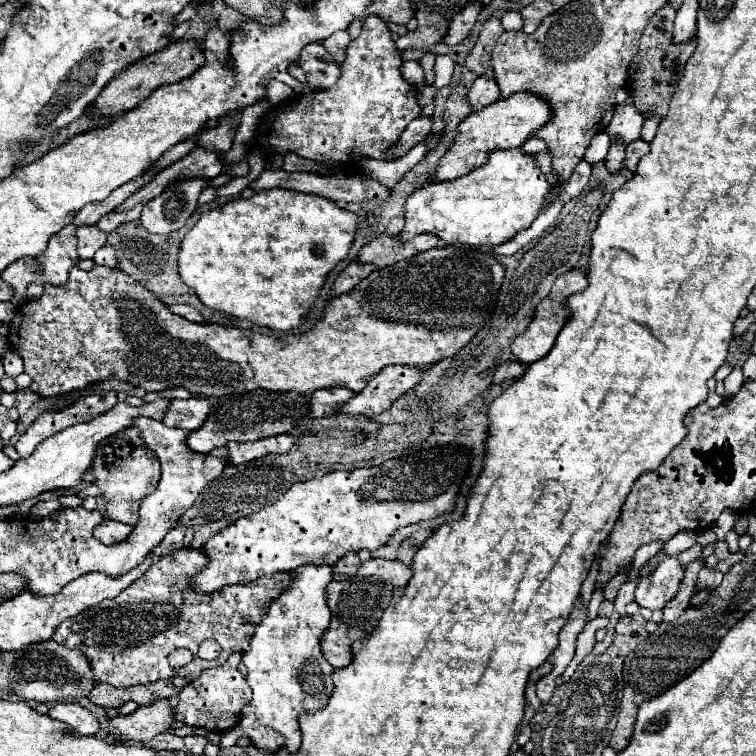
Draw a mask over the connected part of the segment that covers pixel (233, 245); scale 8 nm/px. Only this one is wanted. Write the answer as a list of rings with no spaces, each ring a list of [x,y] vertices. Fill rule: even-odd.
[[[271,188],[247,200],[233,200],[205,212],[179,248],[181,280],[195,290],[199,300],[235,318],[247,318],[273,330],[293,330],[313,310],[315,298],[329,272],[345,260],[357,230],[357,214],[339,208],[333,200],[315,194]]]

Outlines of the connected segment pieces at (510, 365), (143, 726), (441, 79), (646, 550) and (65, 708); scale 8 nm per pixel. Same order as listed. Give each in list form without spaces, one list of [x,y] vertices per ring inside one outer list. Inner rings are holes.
[[[509,360],[505,362],[497,372],[495,372],[495,378],[493,378],[493,384],[501,384],[503,380],[517,380],[525,374],[527,366],[523,362],[517,362],[517,360]]]
[[[161,698],[149,706],[137,708],[129,716],[117,716],[109,720],[109,730],[117,740],[139,740],[149,742],[157,734],[181,728],[183,724],[175,720],[171,704],[167,698]]]
[[[437,56],[435,60],[435,88],[445,88],[453,76],[453,60],[449,56]]]
[[[654,541],[649,544],[641,546],[635,553],[633,571],[629,573],[628,581],[633,581],[637,578],[638,572],[642,565],[644,565],[652,556],[657,554],[663,547],[664,542]]]
[[[77,702],[57,704],[49,710],[49,716],[65,722],[79,736],[95,736],[95,732],[99,732],[99,720],[95,718],[95,714]]]

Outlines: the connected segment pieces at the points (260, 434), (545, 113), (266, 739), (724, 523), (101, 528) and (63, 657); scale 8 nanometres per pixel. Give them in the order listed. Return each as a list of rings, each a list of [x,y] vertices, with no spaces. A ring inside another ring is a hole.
[[[255,390],[255,394],[231,394],[215,400],[213,412],[209,414],[207,422],[189,434],[187,446],[195,452],[211,452],[215,448],[227,446],[229,442],[249,442],[261,440],[279,434],[291,434],[295,426],[299,426],[305,418],[309,418],[311,406],[309,396],[299,392],[269,392],[269,390]]]
[[[517,92],[509,98],[501,98],[485,108],[475,110],[467,120],[459,124],[459,132],[455,136],[453,146],[445,152],[441,162],[437,164],[437,172],[433,180],[453,180],[459,178],[475,166],[483,166],[487,162],[487,154],[499,148],[515,148],[529,140],[541,126],[551,120],[551,106],[547,100],[533,92]]]
[[[303,566],[293,572],[293,584],[287,588],[269,608],[267,616],[257,626],[251,650],[243,654],[243,664],[247,666],[247,684],[253,692],[253,700],[243,708],[241,720],[237,728],[229,730],[221,736],[221,746],[233,746],[239,738],[249,738],[259,750],[275,754],[281,748],[287,748],[289,752],[297,752],[301,746],[301,730],[299,730],[299,716],[303,712],[317,712],[323,706],[327,706],[327,700],[333,692],[333,680],[331,672],[335,670],[321,654],[321,638],[325,630],[329,628],[331,612],[325,602],[325,588],[333,580],[331,566]]]
[[[723,510],[723,514],[719,516],[719,520],[717,520],[717,524],[715,524],[715,534],[717,534],[717,538],[719,540],[725,540],[725,536],[727,536],[727,532],[733,528],[733,524],[735,524],[735,512],[733,510]]]
[[[103,520],[103,522],[93,530],[93,536],[95,536],[97,540],[101,540],[105,546],[123,542],[129,534],[131,534],[131,526],[119,524],[119,522],[113,522],[113,520]]]
[[[53,640],[31,644],[15,652],[9,670],[9,688],[25,700],[53,702],[53,700],[79,700],[87,698],[95,686],[91,664],[81,650],[65,648]]]

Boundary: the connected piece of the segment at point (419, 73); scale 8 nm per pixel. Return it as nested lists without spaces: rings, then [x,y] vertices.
[[[403,62],[401,66],[401,72],[403,72],[403,78],[409,80],[415,88],[423,88],[423,68],[419,66],[419,62]]]

